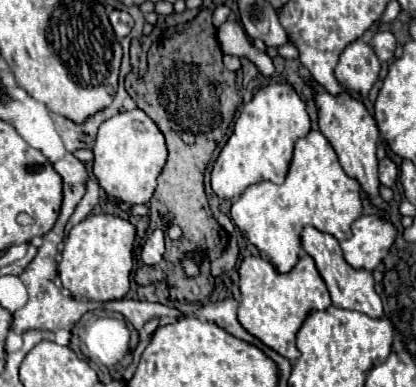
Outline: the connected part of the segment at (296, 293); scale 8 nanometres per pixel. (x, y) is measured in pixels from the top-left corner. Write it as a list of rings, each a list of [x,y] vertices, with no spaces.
[[[301,254],[293,270],[287,274],[281,274],[275,270],[275,266],[267,258],[249,256],[241,262],[239,276],[241,276],[239,322],[243,324],[247,332],[251,332],[263,344],[267,344],[281,356],[295,362],[299,358],[299,350],[295,346],[295,334],[301,328],[303,320],[307,318],[311,310],[325,310],[331,306],[329,290],[315,266],[315,260],[307,254]]]

